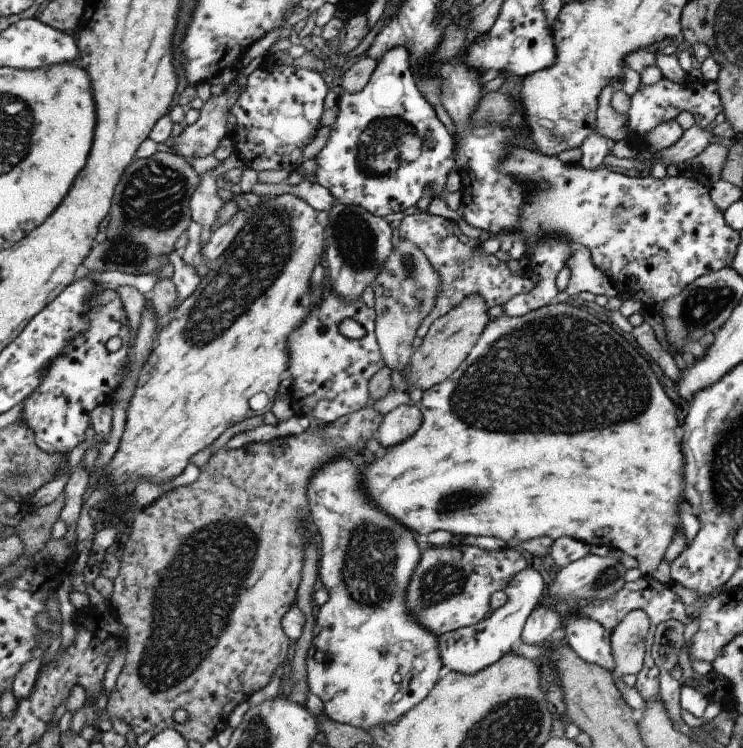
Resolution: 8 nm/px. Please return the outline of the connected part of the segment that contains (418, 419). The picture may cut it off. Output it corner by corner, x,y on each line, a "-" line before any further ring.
400,405
385,415
379,439
388,448
394,448
412,438
424,422
424,412
419,405

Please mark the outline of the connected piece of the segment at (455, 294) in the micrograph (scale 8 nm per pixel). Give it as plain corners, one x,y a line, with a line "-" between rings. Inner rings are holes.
426,212
416,213
404,218
399,226
399,231
403,240
412,240
416,246
420,246
428,254
430,262
444,276
442,278
442,282
444,282
442,284
442,294
438,298
436,310
426,318
419,330
420,341
428,336
430,329
439,318
458,308
466,298
470,298
474,294
485,296
490,307
494,308
494,306
503,306
518,294
536,290
538,284
540,284
540,274
537,274
536,277
533,276
531,266
522,276
514,275
507,262
500,260
498,256
479,252
478,245
483,244
485,241
466,236
456,220

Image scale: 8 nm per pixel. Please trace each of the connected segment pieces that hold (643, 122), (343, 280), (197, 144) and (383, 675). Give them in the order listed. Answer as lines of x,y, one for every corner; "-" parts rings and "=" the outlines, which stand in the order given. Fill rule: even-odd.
662,77
656,84
650,86
640,85
638,92
630,97
630,108
628,117
628,143
641,145
646,132
654,130
660,123
670,122
678,117
682,112
689,112
694,116
695,124
700,128
708,128
708,125
723,111
722,101
718,94
718,84
705,80
690,78
684,84
678,84
665,77
=
341,201
330,210
325,226
327,227
327,268
330,270
327,276
338,294
344,294
344,298
348,298
348,302
356,302
365,296
366,290
370,286
375,284
382,266
386,264
386,260
394,252
394,242
392,242
394,230
386,218
376,216
368,208
356,206
356,204
344,204
=
237,79
227,85
226,92
214,95
205,103
199,120
188,126
182,136
175,138
172,152
190,161
216,154
222,140
229,135
228,115
232,114
247,87
247,84
240,86
=
342,456
336,458
334,462
330,462
328,466
324,466
318,472
318,480
314,480
314,484
310,486
310,498
312,498
312,510
314,510
314,518
320,526
322,538
324,538
324,560
321,559
321,583
329,591
330,599
322,606
319,615
316,618
317,625
313,634
313,641
309,648
309,657
307,658
308,666
308,684
310,692
318,695
324,702
324,712
332,719
345,722
360,728
375,730
387,725
388,723
396,723
406,714
410,713
416,706
422,704
441,680
440,674
445,671
443,650
440,650
440,637
436,636
432,630
426,628
420,621
412,618
412,611
408,608
408,588
412,584
412,578
422,562
422,546
418,542
418,536
414,530
410,530
408,526
404,526
400,520
392,518
388,512
384,512
368,494
366,488
366,478
362,474
362,470
352,462
352,460

